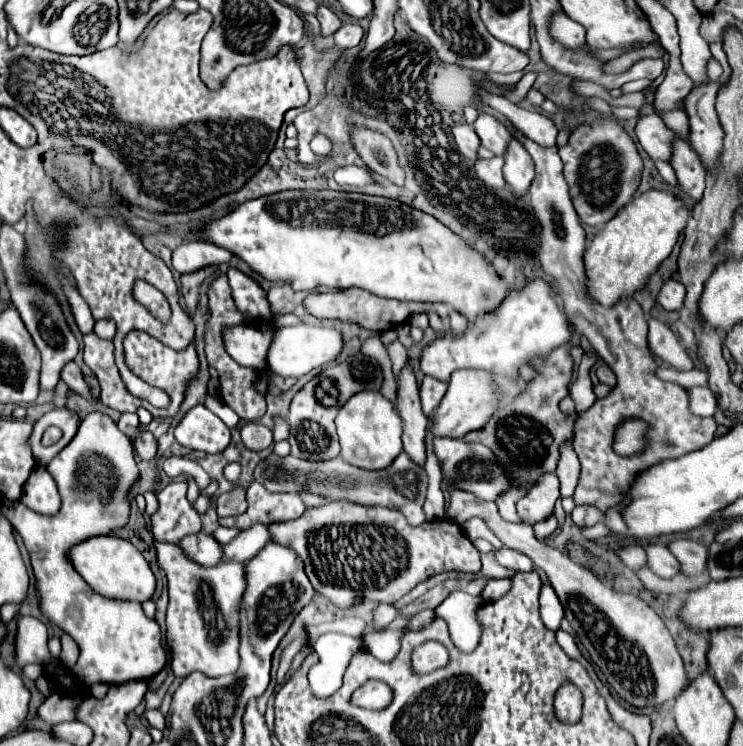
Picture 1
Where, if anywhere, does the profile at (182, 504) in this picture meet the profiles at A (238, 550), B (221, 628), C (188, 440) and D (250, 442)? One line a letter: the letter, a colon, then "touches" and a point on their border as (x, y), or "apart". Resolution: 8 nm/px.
A: apart
B: touches (165, 542)
C: apart
D: apart

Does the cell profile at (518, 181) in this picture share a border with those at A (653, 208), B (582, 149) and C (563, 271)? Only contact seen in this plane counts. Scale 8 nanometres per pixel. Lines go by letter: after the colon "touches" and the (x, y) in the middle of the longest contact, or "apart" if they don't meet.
A: apart
B: apart
C: touches (531, 159)

